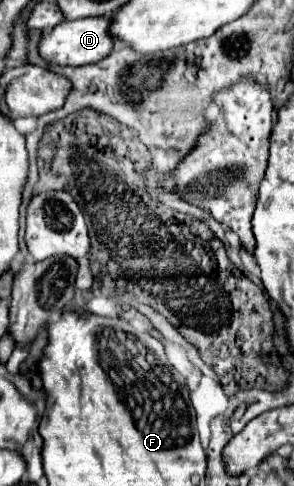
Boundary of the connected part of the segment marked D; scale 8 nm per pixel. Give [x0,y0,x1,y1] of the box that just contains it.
[40,16,114,66]

